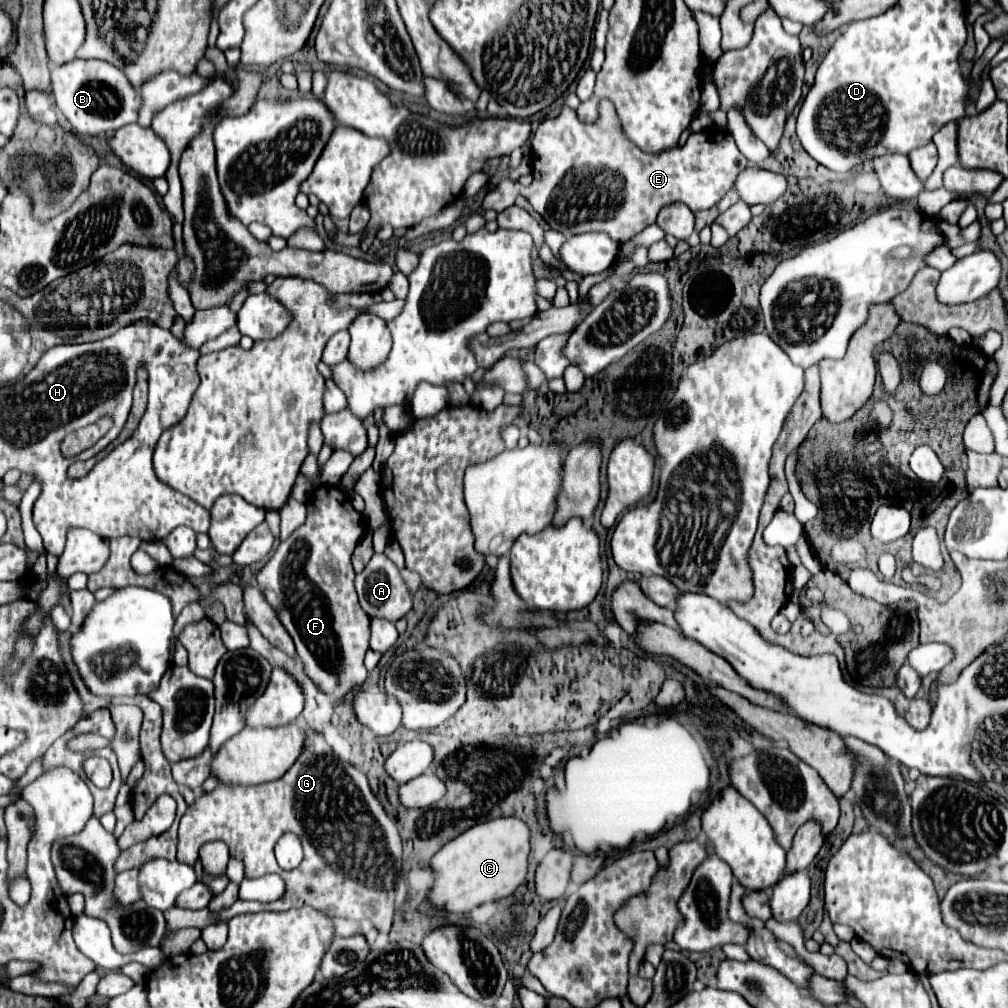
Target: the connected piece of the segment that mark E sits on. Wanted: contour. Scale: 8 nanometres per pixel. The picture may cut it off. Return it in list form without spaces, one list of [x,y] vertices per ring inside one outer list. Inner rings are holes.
[[[603,103],[601,119],[593,125],[579,121],[577,113],[565,105],[557,117],[539,123],[531,137],[531,151],[533,183],[521,187],[519,195],[531,203],[547,225],[567,237],[603,231],[617,243],[625,243],[653,225],[659,211],[669,203],[681,201],[693,213],[713,207],[731,189],[737,173],[747,167],[733,135],[721,129],[709,129],[709,135],[705,131],[693,133],[683,147],[673,147],[661,155],[643,153],[617,131],[611,103]],[[603,171],[615,177],[601,177],[603,181],[597,183],[597,173]],[[617,175],[623,185],[619,207]]]

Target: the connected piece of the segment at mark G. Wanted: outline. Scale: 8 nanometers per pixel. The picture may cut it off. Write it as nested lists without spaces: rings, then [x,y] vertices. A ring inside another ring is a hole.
[[[307,733],[305,751],[297,759],[297,763],[277,781],[267,781],[261,785],[249,785],[243,787],[235,783],[219,785],[217,789],[209,793],[201,793],[193,805],[189,805],[187,813],[181,817],[179,825],[179,843],[177,843],[177,861],[195,865],[199,847],[207,841],[225,841],[231,855],[241,859],[245,863],[245,877],[255,879],[263,877],[267,873],[279,873],[287,885],[283,899],[275,903],[259,903],[259,901],[239,901],[228,909],[221,909],[216,913],[207,907],[201,910],[189,910],[173,907],[165,912],[166,929],[181,929],[181,927],[207,927],[211,923],[225,923],[231,917],[239,913],[255,913],[255,911],[287,911],[293,907],[311,905],[317,911],[325,911],[333,917],[343,919],[369,919],[381,933],[389,933],[393,923],[393,911],[395,911],[395,885],[401,869],[401,839],[397,833],[397,827],[387,817],[385,809],[381,807],[379,799],[373,795],[369,781],[363,773],[349,767],[339,767],[337,757],[333,755],[333,749],[327,747],[327,743],[317,737],[317,733]],[[285,831],[293,831],[301,837],[305,857],[301,865],[293,871],[283,871],[273,855],[273,845],[277,843],[279,835]]]

